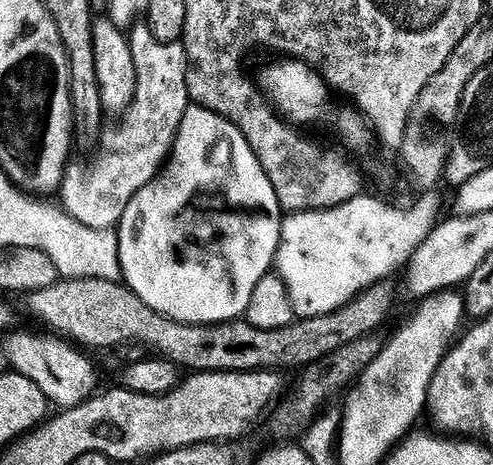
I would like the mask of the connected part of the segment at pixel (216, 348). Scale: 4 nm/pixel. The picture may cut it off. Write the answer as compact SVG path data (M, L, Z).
M65 279L49 285L49 289L32 291L26 296L27 311L39 323L48 327L48 332L78 345L80 348L96 347L99 351L107 351L110 347L123 347L126 343L140 343L148 347L148 352L162 357L176 368L187 373L201 371L273 371L283 367L302 369L318 363L327 355L332 355L337 349L349 345L366 335L376 334L379 326L391 315L391 306L395 303L395 287L391 281L373 284L360 292L343 307L325 316L312 319L299 319L290 323L285 329L257 329L245 321L234 323L213 323L198 325L196 323L178 323L145 305L137 293L133 293L122 282L105 281L104 279Z

